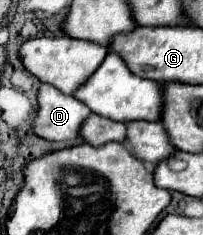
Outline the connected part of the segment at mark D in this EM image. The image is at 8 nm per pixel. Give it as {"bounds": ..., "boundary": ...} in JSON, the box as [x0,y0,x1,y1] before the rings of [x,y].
{"bounds":[32,85,90,141],"boundary":[[[38,85],[38,113],[32,131],[46,141],[70,141],[78,137],[80,123],[90,109],[72,95],[60,93],[56,87]]]}

